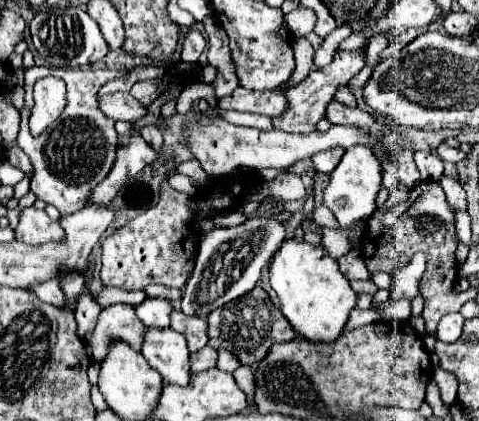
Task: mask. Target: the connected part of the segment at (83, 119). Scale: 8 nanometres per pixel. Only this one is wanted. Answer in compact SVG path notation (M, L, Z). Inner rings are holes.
M32 66L24 72L24 90L26 90L26 106L22 108L20 116L20 132L18 132L18 146L28 154L32 162L32 176L30 176L30 190L60 210L60 214L72 214L86 206L86 198L90 190L106 178L114 164L114 152L118 144L118 134L114 130L114 122L106 118L98 108L98 90L116 78L124 78L128 70L68 70L68 68L54 68L54 66ZM42 76L56 76L66 82L68 88L68 104L62 116L52 122L40 136L32 136L28 128L30 110L34 106L32 100L32 86Z

